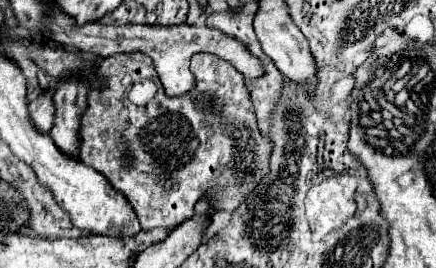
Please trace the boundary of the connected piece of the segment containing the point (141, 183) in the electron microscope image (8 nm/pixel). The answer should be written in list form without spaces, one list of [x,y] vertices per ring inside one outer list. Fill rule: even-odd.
[[[118,53],[106,57],[98,67],[102,83],[96,89],[90,89],[88,109],[80,121],[80,159],[88,167],[94,167],[98,173],[110,179],[116,191],[126,195],[128,203],[134,207],[142,229],[154,227],[172,227],[194,217],[194,205],[200,197],[208,197],[210,213],[214,211],[236,211],[242,199],[250,195],[258,183],[270,171],[272,141],[264,141],[250,93],[244,85],[244,77],[224,59],[210,53],[196,53],[190,63],[190,71],[196,77],[194,91],[188,91],[180,97],[168,97],[162,91],[162,85],[156,77],[154,63],[144,53]],[[140,79],[150,79],[156,83],[158,91],[154,99],[138,107],[126,95],[132,85]],[[120,151],[132,151],[128,165],[120,165]]]

